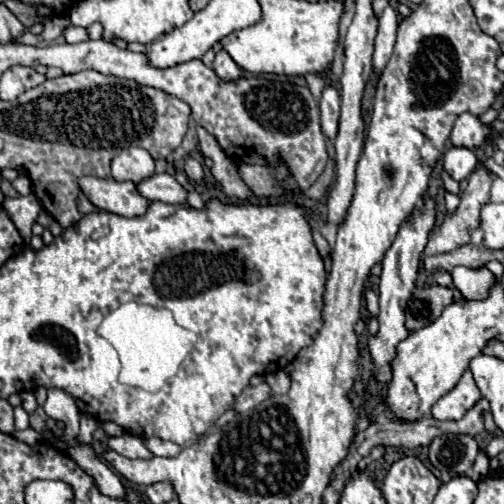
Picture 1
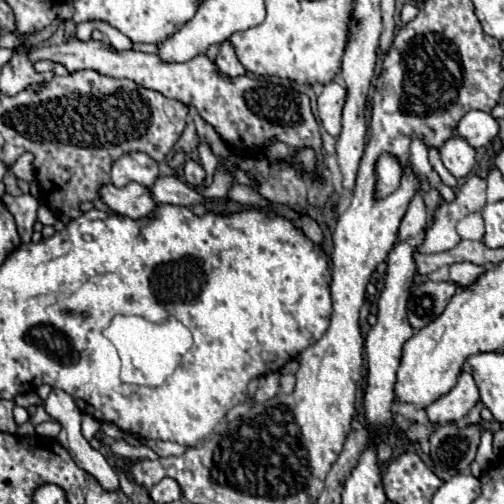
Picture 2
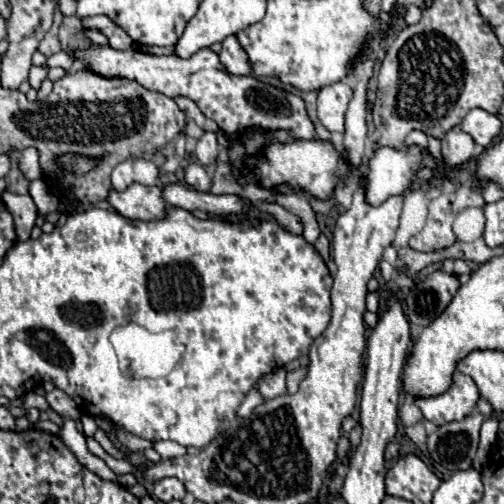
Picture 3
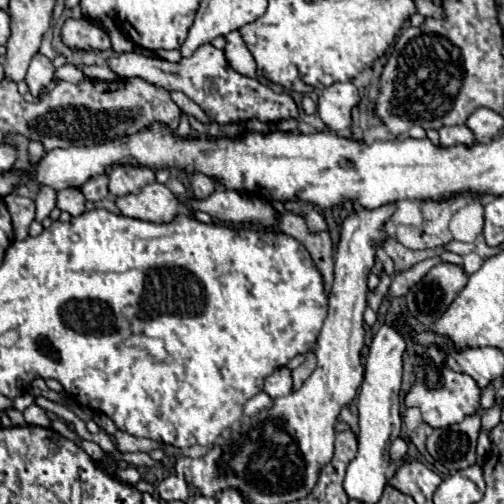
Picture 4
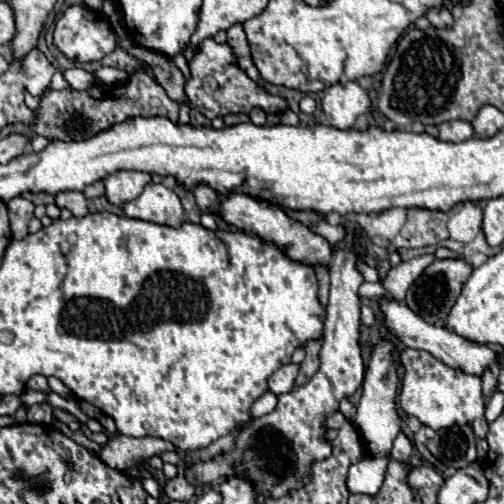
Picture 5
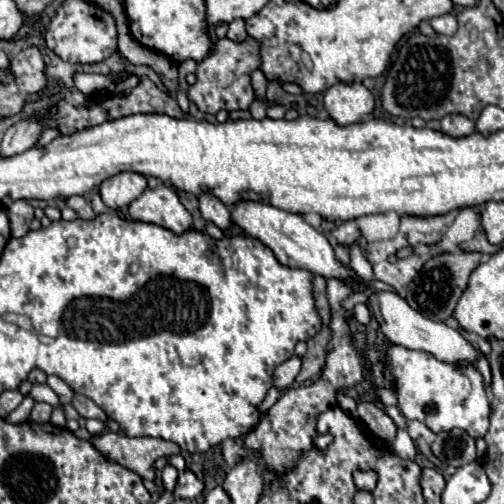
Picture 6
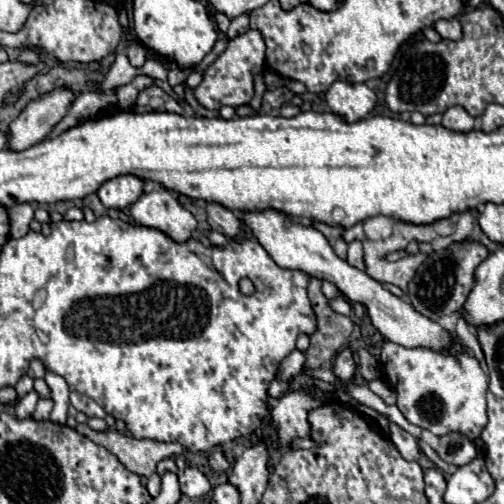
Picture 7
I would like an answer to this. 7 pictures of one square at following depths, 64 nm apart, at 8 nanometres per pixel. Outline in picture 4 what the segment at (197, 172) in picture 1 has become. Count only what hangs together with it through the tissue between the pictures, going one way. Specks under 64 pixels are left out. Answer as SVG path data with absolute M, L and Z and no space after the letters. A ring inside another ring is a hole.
M192 174L190 176L190 186L192 186L192 194L194 194L196 200L204 200L204 198L208 198L216 190L214 180L210 180L204 174Z

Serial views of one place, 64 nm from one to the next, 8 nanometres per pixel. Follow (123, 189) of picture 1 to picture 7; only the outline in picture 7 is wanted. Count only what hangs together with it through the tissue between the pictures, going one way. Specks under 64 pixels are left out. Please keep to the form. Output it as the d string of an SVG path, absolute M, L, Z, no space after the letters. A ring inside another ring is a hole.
M166 188L142 194L138 202L132 204L130 214L136 224L156 228L180 244L194 238L198 226L196 218L186 208L182 208Z

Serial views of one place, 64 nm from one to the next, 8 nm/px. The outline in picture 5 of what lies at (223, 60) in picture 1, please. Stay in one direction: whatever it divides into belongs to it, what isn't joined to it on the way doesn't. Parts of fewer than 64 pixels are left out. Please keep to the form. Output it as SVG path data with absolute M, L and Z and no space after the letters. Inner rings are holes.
M234 24L234 26L228 28L228 44L234 48L234 52L236 52L238 60L240 60L240 68L244 68L244 70L248 72L248 76L250 76L256 84L264 86L264 80L262 80L260 72L256 70L256 66L254 66L254 62L252 62L252 58L250 58L250 46L248 46L246 32L244 32L242 24Z

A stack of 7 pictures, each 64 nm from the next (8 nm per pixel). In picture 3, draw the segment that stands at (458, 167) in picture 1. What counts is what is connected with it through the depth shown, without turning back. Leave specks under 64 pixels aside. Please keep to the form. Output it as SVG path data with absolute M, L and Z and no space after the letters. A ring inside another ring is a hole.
M452 128L442 136L442 156L450 166L464 164L474 156L474 140L470 134Z

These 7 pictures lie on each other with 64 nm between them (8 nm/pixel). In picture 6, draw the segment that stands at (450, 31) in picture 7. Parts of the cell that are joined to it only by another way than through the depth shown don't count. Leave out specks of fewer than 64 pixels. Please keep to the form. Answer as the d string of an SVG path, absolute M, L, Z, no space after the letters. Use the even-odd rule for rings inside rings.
M444 14L444 16L432 18L430 24L438 34L444 34L444 36L454 36L458 30L458 22L456 22L454 14Z

